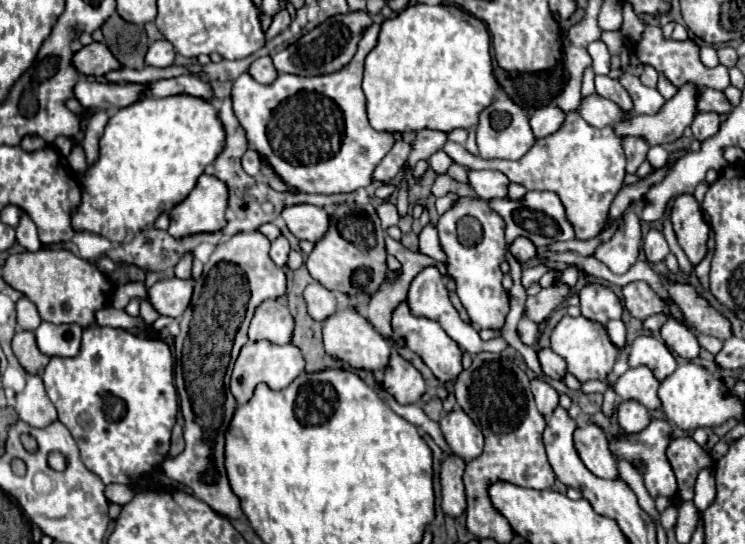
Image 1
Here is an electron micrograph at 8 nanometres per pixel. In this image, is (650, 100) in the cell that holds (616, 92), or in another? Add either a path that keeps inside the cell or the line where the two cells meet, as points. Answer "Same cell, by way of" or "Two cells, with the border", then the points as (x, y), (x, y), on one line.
Two cells, with the border (618, 80), (620, 81), (620, 84), (622, 84), (622, 86), (624, 86), (624, 88), (628, 90), (630, 96), (632, 97), (635, 115)

